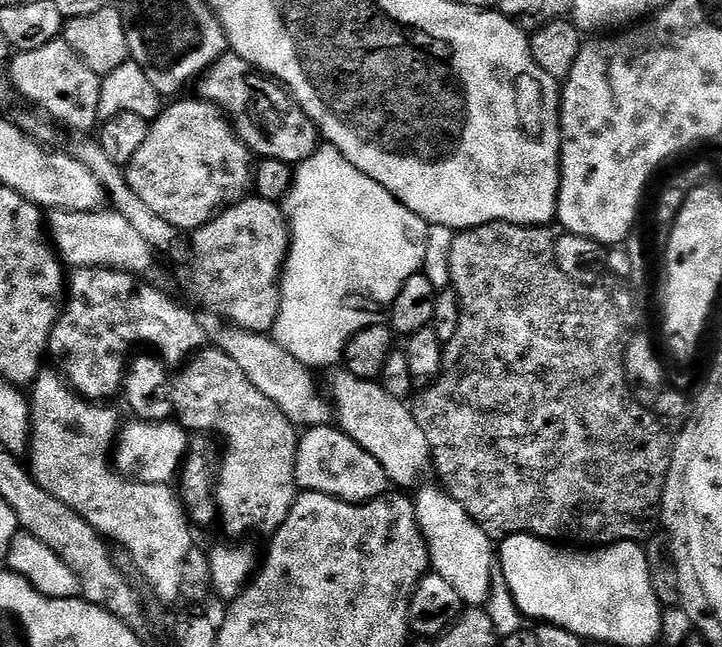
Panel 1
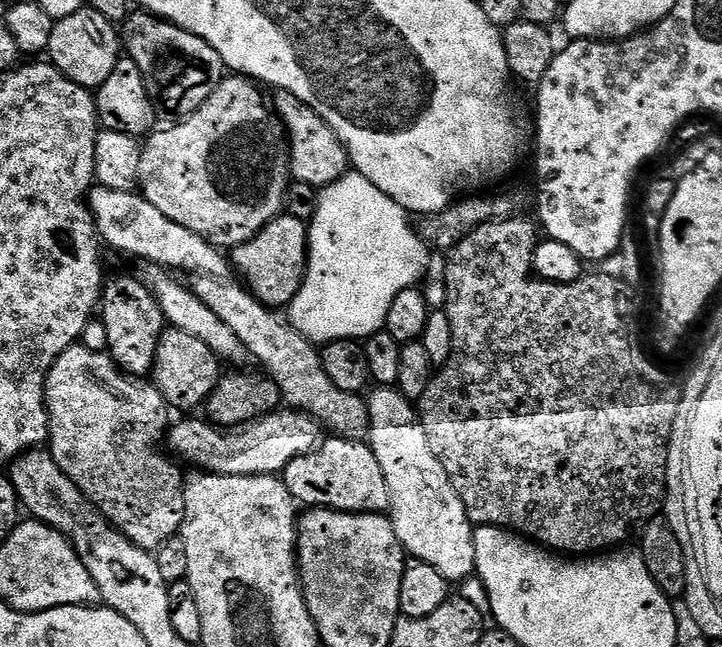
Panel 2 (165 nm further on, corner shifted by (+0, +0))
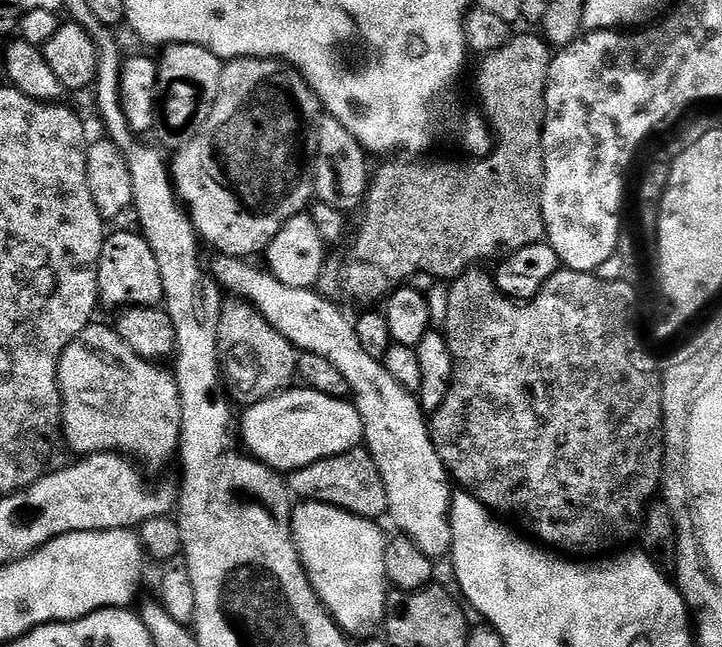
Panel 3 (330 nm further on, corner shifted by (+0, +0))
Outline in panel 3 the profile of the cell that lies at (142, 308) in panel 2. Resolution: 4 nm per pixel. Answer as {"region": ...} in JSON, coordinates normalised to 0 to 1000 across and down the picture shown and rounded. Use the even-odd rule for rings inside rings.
{"region":[[[193,357],[161,359],[148,366],[136,405],[136,454],[143,474],[170,479],[179,473],[217,474],[226,465],[224,417],[208,386],[208,374]]]}

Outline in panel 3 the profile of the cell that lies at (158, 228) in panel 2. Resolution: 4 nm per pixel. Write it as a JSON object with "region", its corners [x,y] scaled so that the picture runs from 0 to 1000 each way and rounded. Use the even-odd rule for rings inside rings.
{"region":[[[301,394],[298,400],[295,408],[292,403],[291,419],[312,453],[350,470],[366,487],[368,498],[374,498],[374,504],[380,504],[380,510],[389,513],[411,541],[434,544],[445,553],[453,553],[478,581],[486,623],[492,624],[501,646],[504,686],[510,700],[518,708],[529,733],[529,745],[535,751],[536,796],[543,798],[544,807],[554,815],[550,818],[558,827],[566,828],[576,839],[579,850],[600,862],[619,861],[626,852],[626,821],[620,805],[620,790],[626,785],[629,754],[623,747],[620,725],[615,722],[612,708],[607,708],[601,696],[596,655],[587,632],[582,629],[580,617],[557,597],[551,597],[551,590],[540,584],[528,558],[512,553],[512,547],[501,541],[492,499],[486,493],[481,495],[452,459],[442,457],[442,450],[431,445],[407,448],[407,442],[391,442],[391,436],[385,436],[385,430],[380,430],[375,420],[364,413],[353,414],[349,405],[338,399]]]}

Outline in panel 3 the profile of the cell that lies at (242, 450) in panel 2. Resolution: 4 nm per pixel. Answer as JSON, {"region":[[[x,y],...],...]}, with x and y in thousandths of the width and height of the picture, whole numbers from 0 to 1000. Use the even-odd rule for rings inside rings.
{"region":[[[406,597],[398,606],[384,606],[363,621],[345,624],[337,637],[338,645],[330,649],[330,674],[337,691],[343,703],[389,733],[504,686],[501,646],[492,624],[482,618],[452,615],[452,609],[440,609],[420,597]]]}

